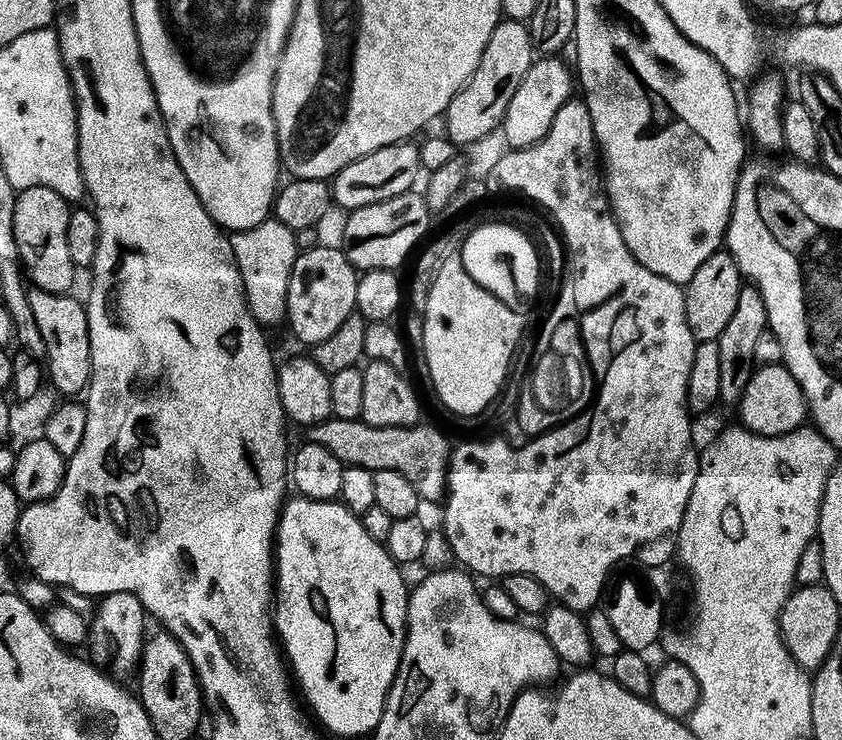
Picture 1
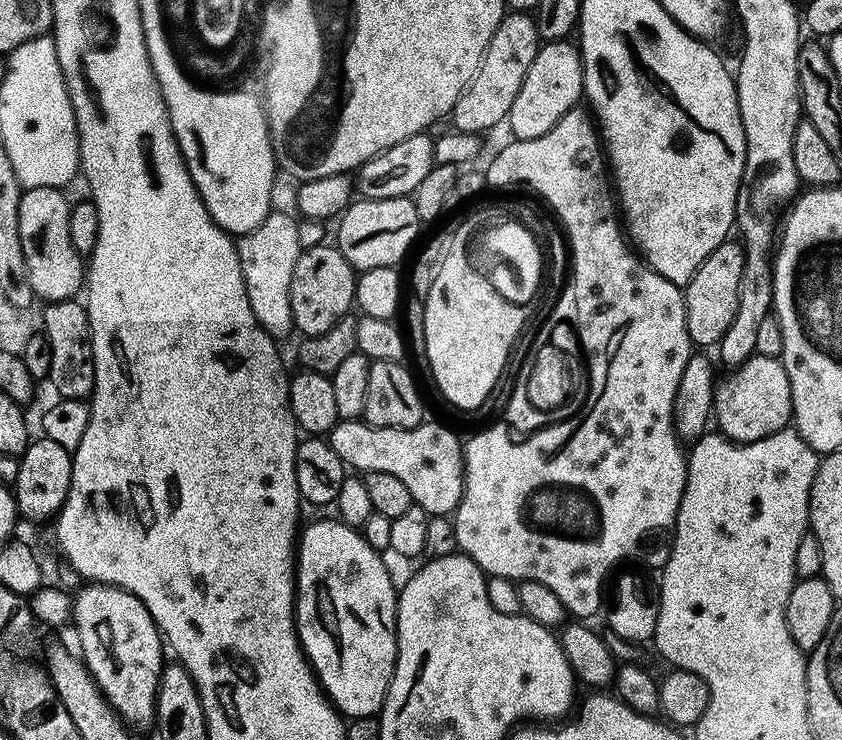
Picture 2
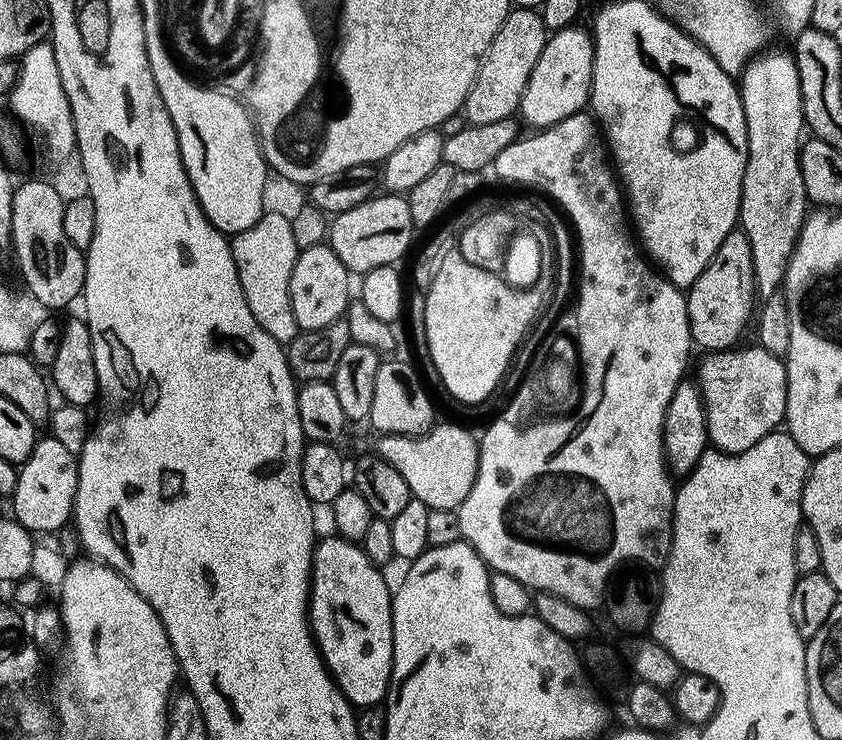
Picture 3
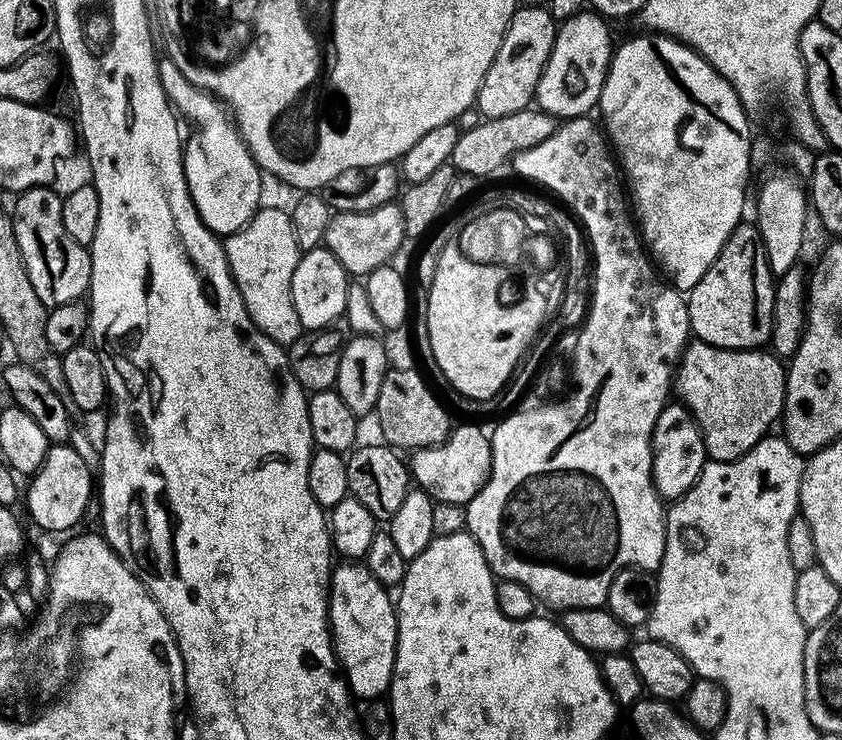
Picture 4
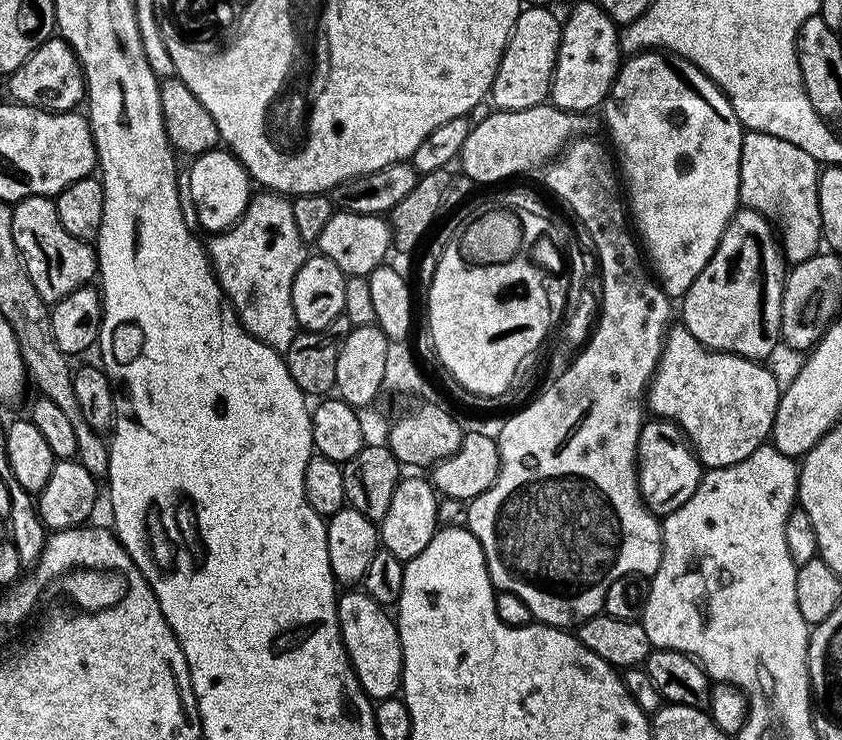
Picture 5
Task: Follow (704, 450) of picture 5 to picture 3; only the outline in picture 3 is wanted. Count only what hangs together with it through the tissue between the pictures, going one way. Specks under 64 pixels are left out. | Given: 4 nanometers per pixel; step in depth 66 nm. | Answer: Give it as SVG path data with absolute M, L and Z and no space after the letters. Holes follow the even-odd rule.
M761 346L743 348L708 352L700 364L698 375L704 409L708 415L711 447L732 456L742 450L750 450L750 446L784 424L788 397L788 369L785 361Z

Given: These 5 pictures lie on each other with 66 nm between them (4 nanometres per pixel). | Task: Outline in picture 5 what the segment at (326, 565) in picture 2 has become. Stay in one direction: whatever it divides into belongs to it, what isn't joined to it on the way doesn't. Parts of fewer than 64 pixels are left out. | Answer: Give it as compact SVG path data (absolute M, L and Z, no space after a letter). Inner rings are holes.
M367 594L359 595L339 597L340 634L344 638L348 660L364 687L364 693L373 701L379 702L395 697L402 684L404 659L400 649L400 631L396 628L393 617L387 616L384 613L387 611L381 605L375 604Z

